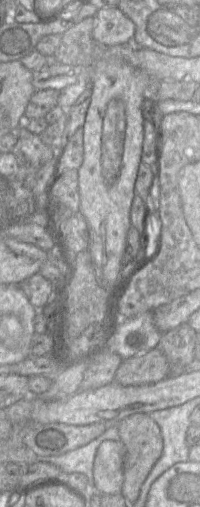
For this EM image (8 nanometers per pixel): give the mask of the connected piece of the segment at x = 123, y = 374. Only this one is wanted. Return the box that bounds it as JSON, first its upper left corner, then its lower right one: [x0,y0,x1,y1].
[114,348,170,386]

